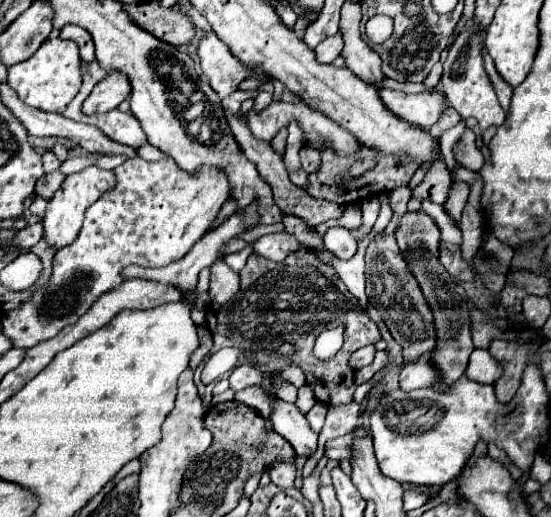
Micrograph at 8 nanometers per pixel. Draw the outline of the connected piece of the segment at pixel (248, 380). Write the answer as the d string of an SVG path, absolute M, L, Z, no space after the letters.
M243 363L243 365L235 367L233 373L231 373L231 377L229 377L229 383L231 383L231 389L235 389L235 391L253 385L261 385L261 387L265 387L269 393L275 393L275 391L269 387L269 383L263 381L263 373L261 373L255 365L251 365L251 363Z

